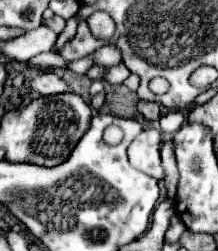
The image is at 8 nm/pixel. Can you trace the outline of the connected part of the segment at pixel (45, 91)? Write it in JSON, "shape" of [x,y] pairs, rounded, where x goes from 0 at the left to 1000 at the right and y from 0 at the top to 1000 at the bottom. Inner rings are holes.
{"shape":[[[174,287],[156,295],[138,319],[128,319],[138,351],[193,382],[229,382],[229,375],[266,375],[266,367],[303,367],[312,359],[312,335],[266,311],[257,295],[229,295],[229,287]]]}

